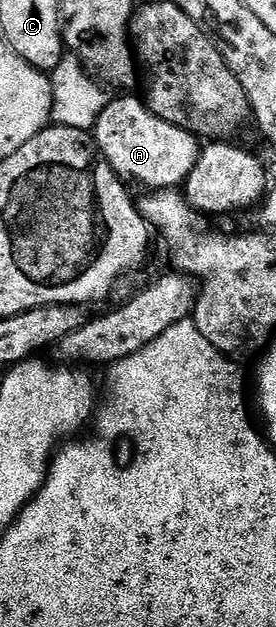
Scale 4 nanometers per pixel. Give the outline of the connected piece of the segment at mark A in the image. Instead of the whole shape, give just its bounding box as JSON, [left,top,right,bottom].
[92,95,203,190]

